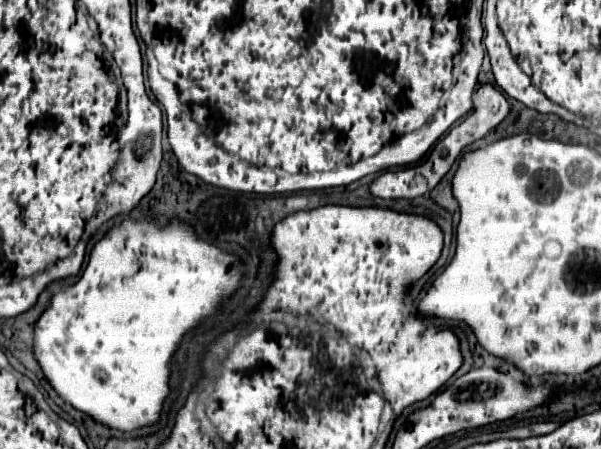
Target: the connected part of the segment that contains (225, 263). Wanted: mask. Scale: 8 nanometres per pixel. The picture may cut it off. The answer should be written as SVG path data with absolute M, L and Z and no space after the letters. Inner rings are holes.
M124 220L120 226L112 228L94 246L94 250L90 254L90 262L88 262L84 274L80 276L80 280L74 286L54 294L50 308L36 322L36 334L34 334L34 354L36 354L36 360L40 362L44 374L50 380L50 384L54 386L54 390L64 400L68 400L74 408L78 408L80 412L92 416L96 422L102 422L102 424L106 424L110 428L118 428L118 430L124 430L124 432L140 428L140 426L150 426L150 424L158 422L160 410L162 410L162 402L168 396L168 362L170 362L172 354L176 352L178 344L188 334L188 330L194 328L204 318L216 314L220 310L220 302L226 296L230 296L240 286L242 274L240 274L236 264L238 264L238 260L234 256L226 254L224 250L220 250L214 244L198 240L194 236L194 230L190 226L178 222L178 220L172 220L166 226L160 226L156 220Z

